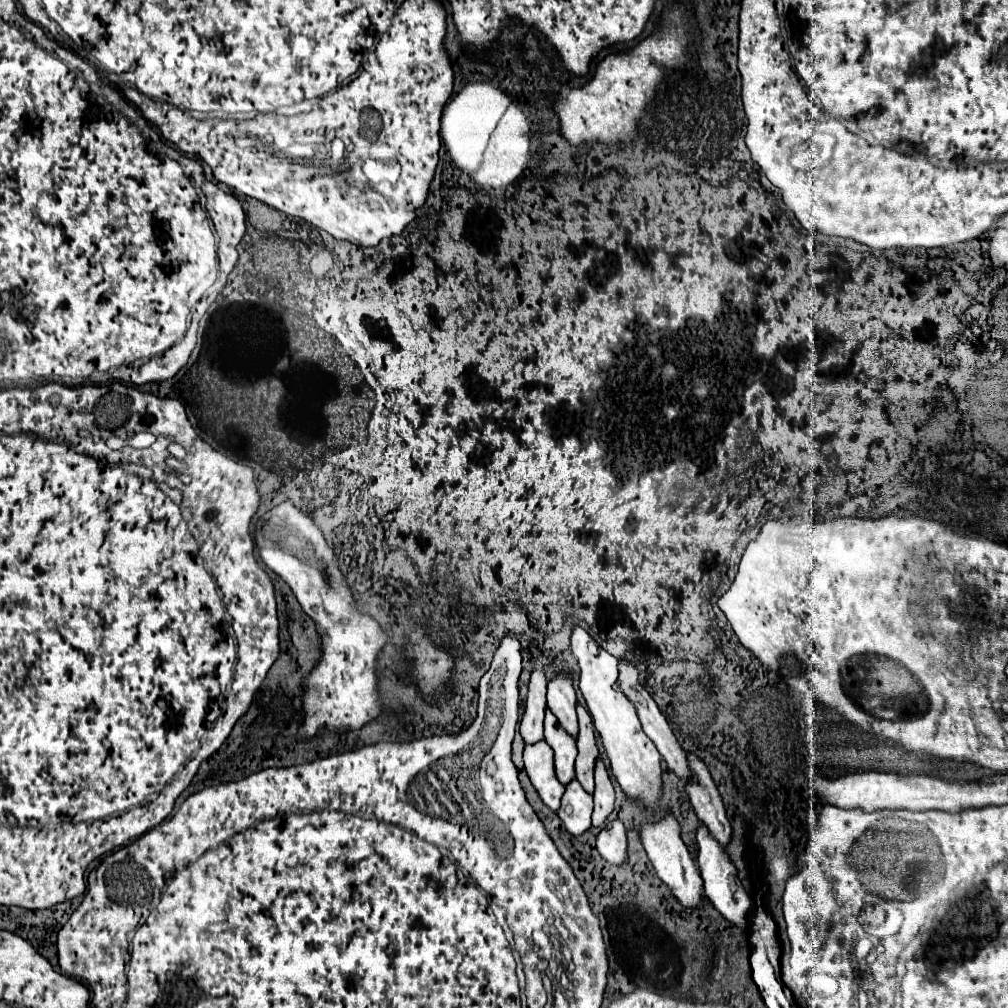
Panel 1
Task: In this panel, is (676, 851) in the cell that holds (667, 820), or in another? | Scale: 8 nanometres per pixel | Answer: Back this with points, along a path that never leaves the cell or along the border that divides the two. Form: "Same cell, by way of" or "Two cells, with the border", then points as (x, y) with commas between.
Same cell, by way of (670, 836)

